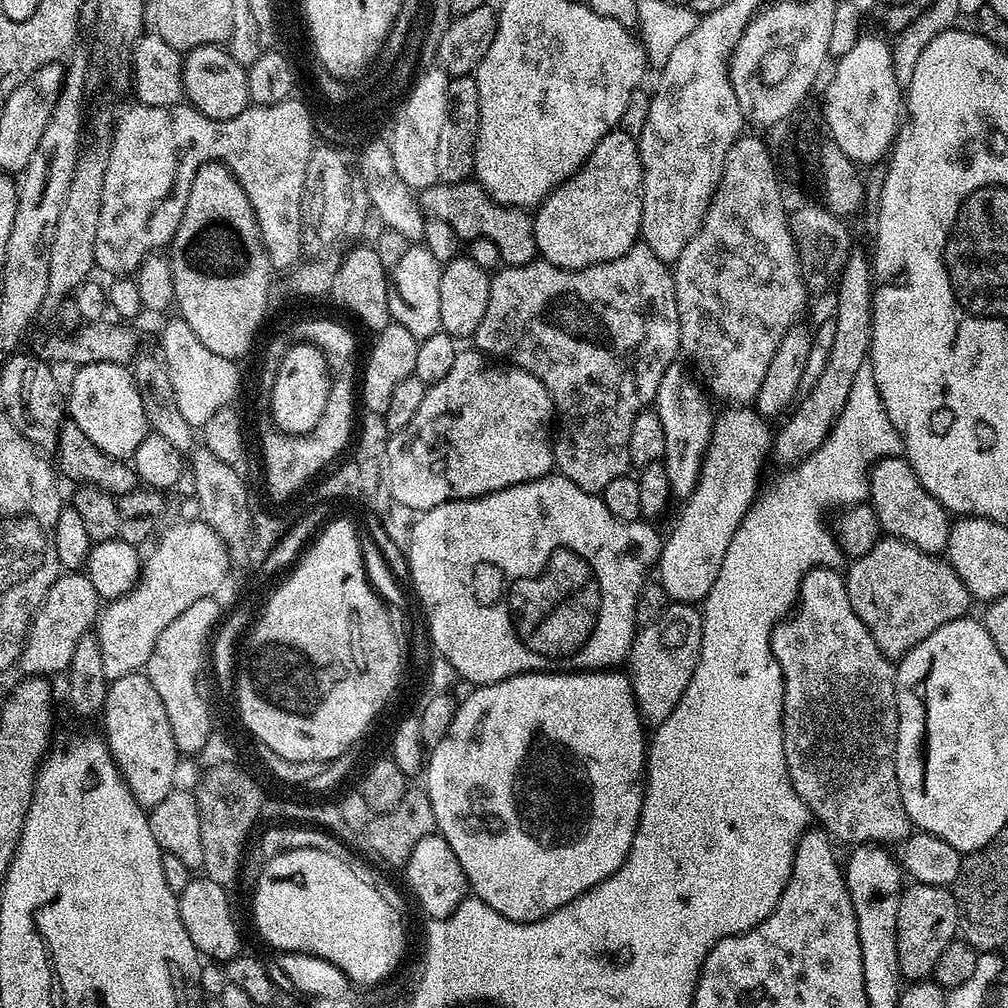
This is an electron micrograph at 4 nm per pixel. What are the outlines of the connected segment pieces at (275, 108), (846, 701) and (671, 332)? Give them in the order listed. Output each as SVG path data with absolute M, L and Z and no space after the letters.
M289 98L277 104L269 104L267 106L250 106L245 112L229 120L206 118L206 114L202 114L187 102L171 104L170 106L150 106L149 104L136 102L133 103L133 108L126 109L122 114L119 113L115 117L115 128L112 131L112 149L109 151L109 166L106 168L105 182L102 187L101 213L99 215L98 234L95 235L94 245L95 267L100 272L101 270L109 272L109 277L128 278L139 269L140 263L144 261L144 257L167 249L172 243L178 226L182 222L182 214L186 210L186 198L190 194L190 186L194 182L194 174L198 174L198 170L204 164L218 163L225 164L235 174L237 182L242 186L242 190L246 190L246 198L250 198L250 206L256 215L258 230L264 243L264 252L270 258L273 269L277 273L284 271L287 273L289 270L295 269L302 260L302 249L304 247L302 242L302 226L300 225L302 222L302 190L306 186L306 166L310 162L310 154L314 147L313 113L308 113L307 106L302 101L296 99Z
M821 566L809 570L800 583L800 599L794 611L772 627L772 637L770 638L772 656L778 662L784 679L782 734L784 735L786 770L790 774L790 782L794 786L798 798L802 798L802 802L806 802L815 823L817 820L820 823L817 825L827 832L829 837L835 838L837 841L839 841L838 839L845 840L848 846L857 844L896 846L911 836L914 831L910 814L906 814L906 806L902 806L902 794L896 773L896 739L898 738L896 664L884 657L882 650L878 650L878 642L874 642L874 638L870 634L870 630L866 630L862 618L858 618L858 614L854 614L854 606L850 606L850 598L848 597L847 579L841 573L839 576L836 572L839 571L832 566Z
M637 242L622 258L614 258L609 264L595 264L589 268L559 268L543 258L531 260L528 264L501 267L491 273L490 298L486 302L486 314L482 314L482 322L478 322L478 330L474 337L475 347L485 354L496 358L507 358L518 368L525 368L534 373L546 386L552 395L555 415L558 417L558 427L554 432L552 458L554 468L559 475L570 478L574 486L582 486L582 490L603 494L606 486L614 478L625 475L629 471L630 458L630 430L634 418L645 411L655 401L658 394L658 382L662 382L662 374L677 359L680 352L680 323L678 322L678 302L676 301L676 287L672 277L673 269L665 261L650 250L650 246Z

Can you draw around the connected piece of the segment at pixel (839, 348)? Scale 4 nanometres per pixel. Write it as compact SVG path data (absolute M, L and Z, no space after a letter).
M853 250L849 252L848 260L842 265L842 271L839 273L838 281L839 280L840 282L837 284L837 286L836 283L834 286L834 292L836 288L836 317L834 317L834 342L830 342L826 346L826 352L828 352L828 357L826 357L824 360L824 369L822 369L821 372L817 374L816 381L814 381L812 384L812 389L810 389L808 393L806 393L807 391L805 391L803 395L799 397L798 403L795 405L795 407L793 407L791 411L787 413L786 419L783 421L783 423L785 422L785 424L782 425L781 428L777 430L777 432L775 429L774 439L771 441L770 444L771 459L773 461L776 459L777 462L780 464L788 464L784 466L795 466L799 464L801 460L804 460L806 457L808 457L810 454L814 454L818 450L818 446L822 446L822 442L825 440L825 438L832 433L832 427L836 424L836 419L840 417L840 415L842 414L842 410L846 406L846 398L850 398L850 386L854 386L854 378L858 375L859 368L861 368L862 365L865 364L865 362L868 360L868 351L872 349L872 293L874 291L874 277L870 267L869 253L867 251L865 253L859 252L859 250Z

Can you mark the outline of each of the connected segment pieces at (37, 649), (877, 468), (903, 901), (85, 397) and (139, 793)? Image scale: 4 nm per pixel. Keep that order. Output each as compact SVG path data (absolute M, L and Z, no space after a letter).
M65 571L52 585L50 590L46 590L46 598L38 606L38 610L32 616L32 621L28 627L28 637L24 640L24 648L18 657L18 668L24 671L25 677L43 676L53 678L59 674L67 673L70 662L74 658L74 650L78 646L78 638L89 635L90 629L95 625L102 611L102 598L98 590L94 590L94 582L83 572Z
M885 456L872 465L868 473L868 500L877 514L881 533L905 540L931 556L940 556L947 549L953 525L950 513L938 498L934 498L934 494L926 490L926 486L922 486L922 482L918 482L907 459Z
M915 882L909 885L901 891L898 906L898 966L905 981L915 982L931 977L942 950L957 939L962 921L956 893L951 887L939 888Z
M98 362L79 365L73 372L72 389L66 392L67 415L98 450L117 458L132 457L150 429L131 371L122 364Z
M143 671L126 674L126 678L109 683L103 720L102 735L108 741L108 749L130 794L134 794L145 810L158 806L177 783L176 763L182 760L182 754L176 748L174 730L170 730L170 718L166 718L166 706L162 706L158 690L154 690Z

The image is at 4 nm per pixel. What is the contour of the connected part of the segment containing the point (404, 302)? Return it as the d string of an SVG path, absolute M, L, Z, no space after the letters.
M413 243L406 250L406 254L402 254L398 266L390 269L390 279L388 281L388 297L390 298L390 314L393 321L402 326L406 326L406 330L410 330L410 334L414 334L417 342L430 338L430 334L441 331L440 315L444 309L444 296L438 294L438 286L442 283L442 266L438 262L438 258L434 258L434 254L430 254L430 250L425 248L423 243Z

